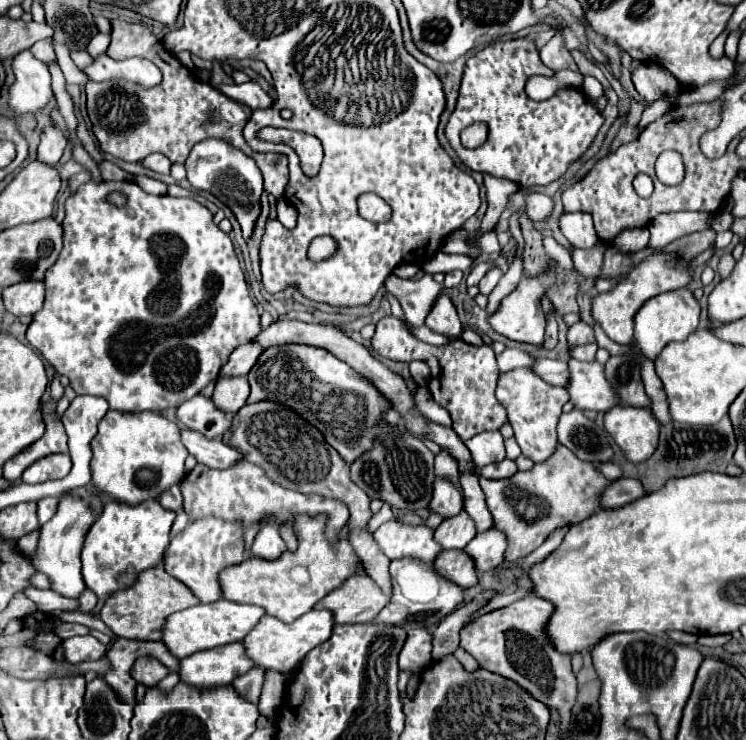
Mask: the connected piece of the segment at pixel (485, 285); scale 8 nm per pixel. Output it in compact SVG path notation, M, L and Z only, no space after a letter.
M491 267L491 269L485 273L485 277L481 279L481 283L479 283L479 291L485 293L485 295L491 293L493 287L497 285L497 281L501 279L501 275L503 275L503 273L501 273L497 267Z

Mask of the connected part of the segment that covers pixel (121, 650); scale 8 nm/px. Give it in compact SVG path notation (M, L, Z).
M117 639L105 653L105 659L111 663L111 669L103 675L103 679L109 687L113 687L119 701L129 705L135 705L135 679L131 677L131 667L141 655L157 657L158 661L169 667L170 672L179 670L179 660L169 655L167 647L161 641Z

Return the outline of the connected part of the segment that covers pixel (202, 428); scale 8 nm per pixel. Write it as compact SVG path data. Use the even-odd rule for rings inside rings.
M197 393L177 407L177 421L193 431L203 433L205 437L221 437L231 423L231 415L219 411L211 399Z

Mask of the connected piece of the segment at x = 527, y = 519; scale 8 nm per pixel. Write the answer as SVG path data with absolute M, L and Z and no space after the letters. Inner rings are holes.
M557 445L555 453L543 463L535 463L529 471L517 471L511 479L483 479L481 489L485 503L493 515L493 527L505 531L507 551L505 561L517 561L537 549L547 535L561 527L587 519L597 511L597 499L609 481L589 461L581 461L565 445Z

